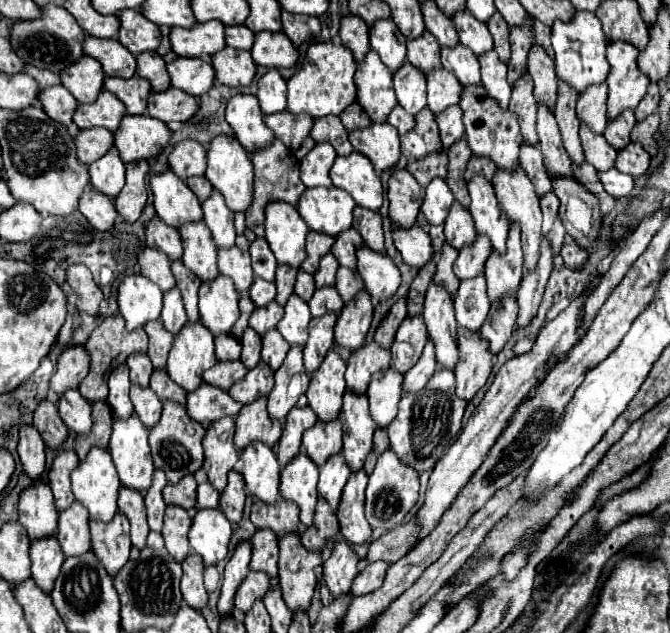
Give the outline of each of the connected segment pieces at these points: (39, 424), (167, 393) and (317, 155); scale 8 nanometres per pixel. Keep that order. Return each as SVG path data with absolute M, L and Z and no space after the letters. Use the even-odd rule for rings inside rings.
M42 401L34 411L34 427L42 435L48 449L58 449L68 437L68 429L62 423L58 409L50 401Z
M154 371L150 379L150 389L158 395L160 401L174 401L178 405L186 403L186 391L178 387L166 371Z
M318 143L302 161L300 161L300 179L306 187L332 187L330 169L336 161L336 151L328 143Z

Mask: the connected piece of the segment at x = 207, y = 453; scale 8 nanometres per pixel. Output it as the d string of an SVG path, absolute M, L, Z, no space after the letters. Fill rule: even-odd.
M220 419L220 423L210 423L204 445L204 471L210 485L222 493L228 483L228 473L238 461L238 451L232 443L234 437L234 419Z

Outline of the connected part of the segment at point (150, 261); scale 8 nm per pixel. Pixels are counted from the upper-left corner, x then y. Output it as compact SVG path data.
M146 247L138 253L138 263L142 267L142 275L150 279L154 285L158 285L164 293L176 287L176 281L170 269L170 259L166 259L162 251L154 251Z

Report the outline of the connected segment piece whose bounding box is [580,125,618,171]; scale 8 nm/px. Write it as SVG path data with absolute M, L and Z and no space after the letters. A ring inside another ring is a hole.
M582 125L580 127L580 139L582 139L586 161L590 165L594 165L596 171L610 171L614 167L618 151L614 151L606 143L604 135L594 135L586 125Z

